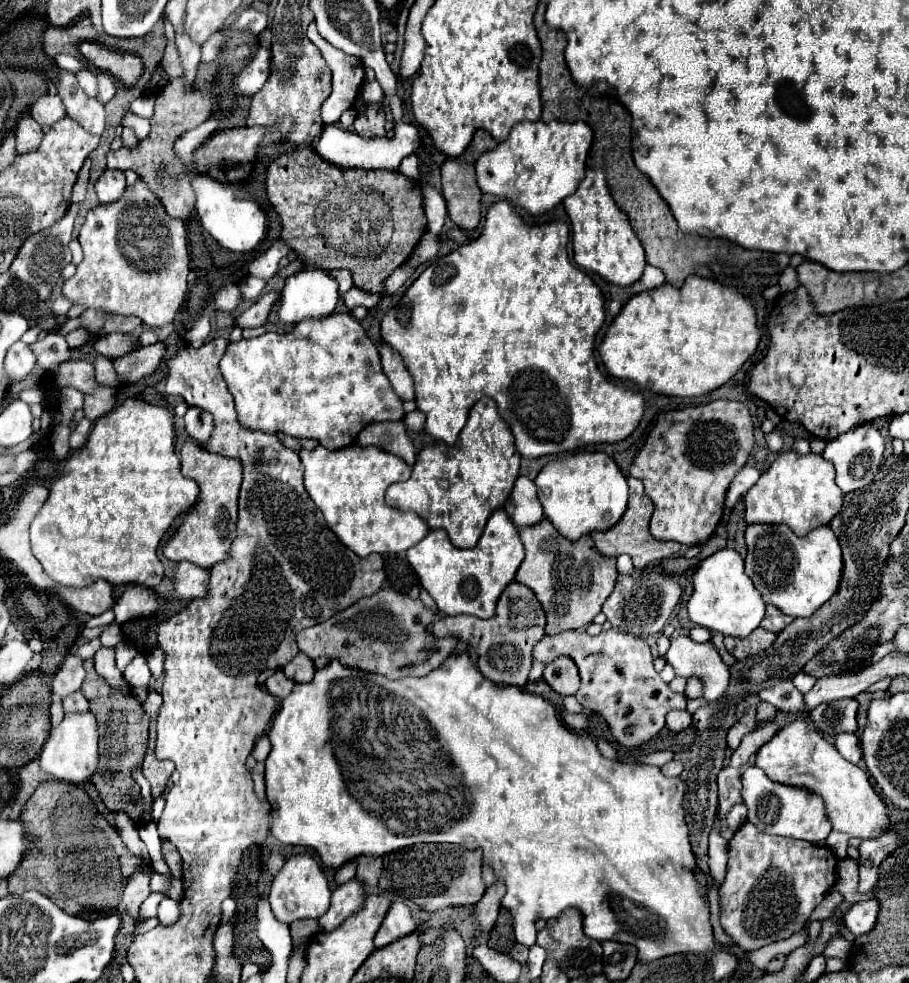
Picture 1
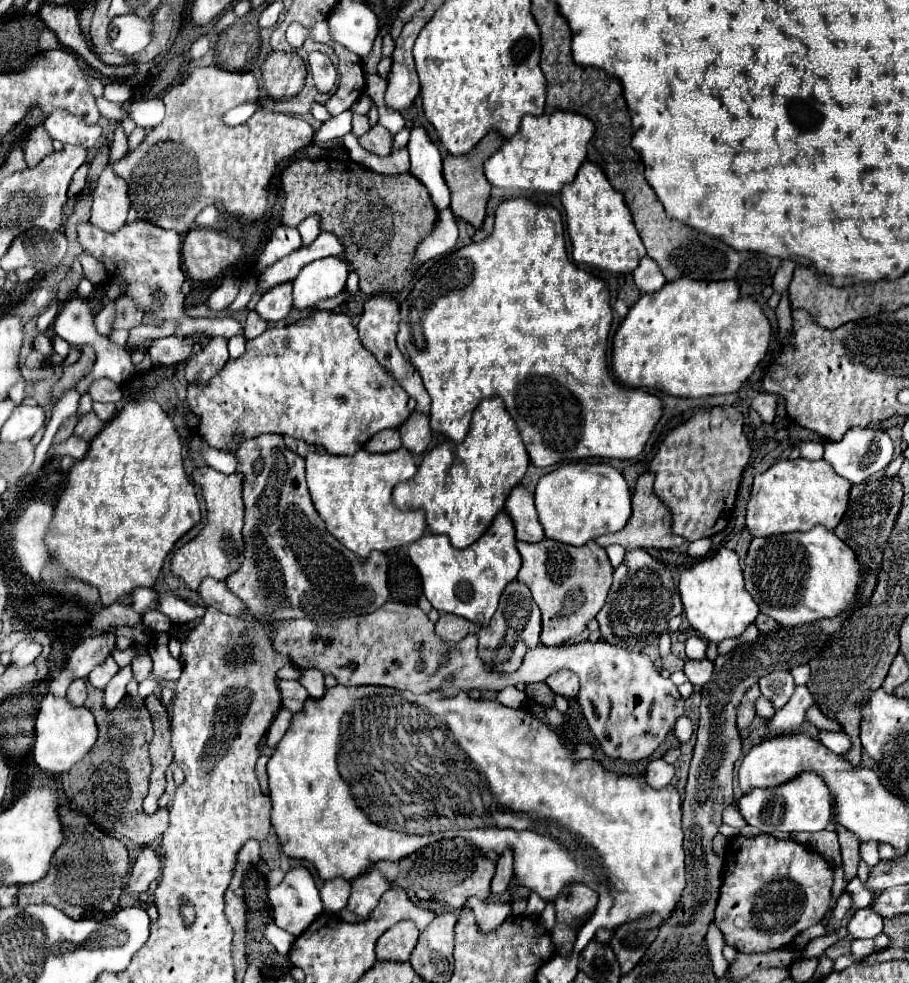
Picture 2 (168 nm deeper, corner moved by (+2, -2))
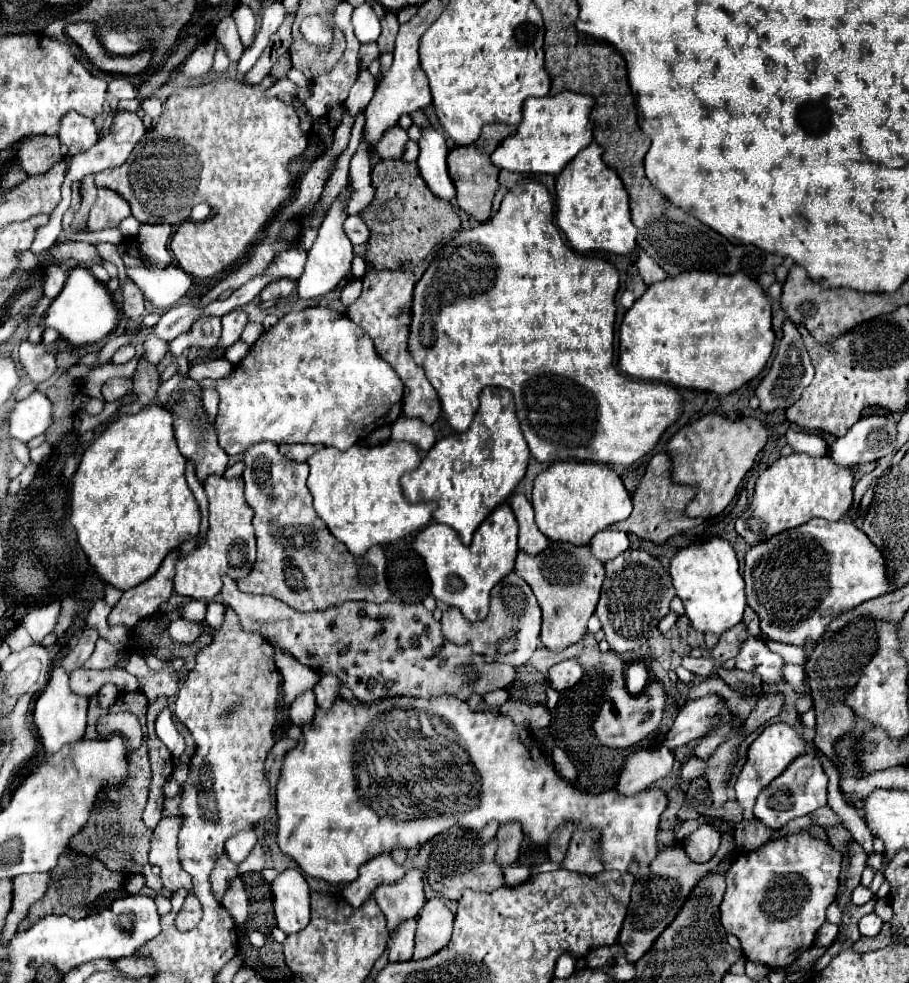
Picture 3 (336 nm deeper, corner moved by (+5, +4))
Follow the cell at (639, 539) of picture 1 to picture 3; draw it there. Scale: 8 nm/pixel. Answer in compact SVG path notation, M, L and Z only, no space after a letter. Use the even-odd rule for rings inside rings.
M657 453L649 461L647 473L643 475L643 479L633 495L633 505L635 505L633 513L625 521L615 523L613 529L625 531L625 533L635 533L637 537L653 541L653 543L665 543L675 533L687 531L687 529L703 523L703 519L691 519L685 515L685 507L695 497L697 487L689 487L689 485L685 487L685 485L675 483L671 479L671 467L673 467L673 463L671 463L669 453ZM685 495L687 495L687 501L685 501Z

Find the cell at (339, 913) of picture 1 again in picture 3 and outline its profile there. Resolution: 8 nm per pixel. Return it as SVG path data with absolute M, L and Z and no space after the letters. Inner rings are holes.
M391 853L377 855L359 869L359 877L343 889L343 895L353 907L361 907L381 883L393 883L401 875L405 875L405 867L395 863Z

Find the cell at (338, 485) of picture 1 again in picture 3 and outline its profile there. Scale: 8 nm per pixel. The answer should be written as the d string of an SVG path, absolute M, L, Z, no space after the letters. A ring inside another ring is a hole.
M391 439L377 447L353 445L347 451L321 447L307 463L311 467L307 487L315 499L315 511L353 555L363 555L371 545L395 543L431 523L437 505L409 503L399 485L401 475L421 463L413 443Z

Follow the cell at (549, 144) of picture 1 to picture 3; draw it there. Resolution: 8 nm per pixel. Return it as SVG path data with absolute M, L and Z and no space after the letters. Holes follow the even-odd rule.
M561 91L555 97L529 97L523 103L523 121L519 131L505 139L491 155L499 169L519 171L519 173L547 173L559 175L563 167L593 141L593 121L591 121L593 97L585 93Z

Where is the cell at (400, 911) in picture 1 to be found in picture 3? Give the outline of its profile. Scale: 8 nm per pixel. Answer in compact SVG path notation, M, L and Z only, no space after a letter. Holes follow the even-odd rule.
M417 919L403 923L397 933L389 937L389 961L409 961L413 957L413 939L415 939Z

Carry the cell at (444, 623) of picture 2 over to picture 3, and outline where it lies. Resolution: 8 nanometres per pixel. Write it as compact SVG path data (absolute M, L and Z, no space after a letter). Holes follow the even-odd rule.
M509 573L503 581L499 581L491 589L491 605L489 615L483 621L469 623L455 607L443 611L441 619L443 635L455 645L471 645L473 653L487 655L497 663L507 663L513 667L525 665L533 651L539 647L539 631L541 631L541 609L531 591L531 587L517 575Z

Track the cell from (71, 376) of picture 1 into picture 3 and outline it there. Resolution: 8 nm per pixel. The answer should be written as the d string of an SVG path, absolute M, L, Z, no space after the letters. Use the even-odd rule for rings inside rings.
M115 377L115 381L105 383L105 385L101 387L101 393L103 393L105 401L117 401L117 399L125 397L125 395L131 391L131 385L133 385L133 379Z

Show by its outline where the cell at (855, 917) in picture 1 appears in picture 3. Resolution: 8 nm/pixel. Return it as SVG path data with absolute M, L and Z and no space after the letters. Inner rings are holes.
M869 913L869 915L861 917L861 921L859 921L859 931L861 931L863 937L875 937L875 935L881 931L881 925L883 925L881 917L877 917L875 913Z

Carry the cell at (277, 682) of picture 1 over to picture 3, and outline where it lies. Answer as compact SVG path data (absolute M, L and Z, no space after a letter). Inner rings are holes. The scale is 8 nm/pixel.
M307 691L305 695L299 695L297 701L291 703L291 709L289 709L289 715L291 715L291 721L299 727L307 725L309 721L313 721L315 717L315 711L317 711L317 701L315 701L315 693L313 691Z

